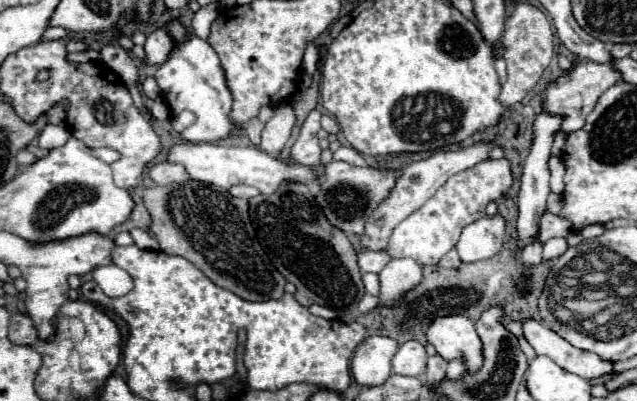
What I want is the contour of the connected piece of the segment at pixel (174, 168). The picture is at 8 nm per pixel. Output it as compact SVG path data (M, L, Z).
M168 162L154 164L148 174L150 174L150 178L154 180L156 186L168 186L168 184L174 184L174 182L188 180L188 176L186 176L186 172L184 172L182 166L168 164Z

